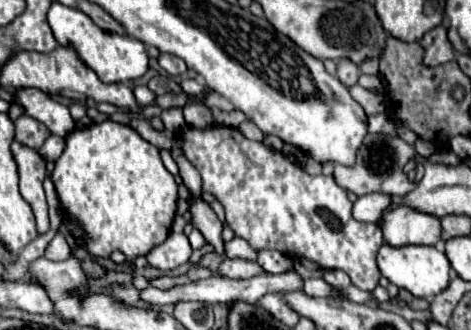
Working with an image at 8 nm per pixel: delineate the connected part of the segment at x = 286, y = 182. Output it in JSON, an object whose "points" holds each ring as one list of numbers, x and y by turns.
{"points":[[185,125,179,131,179,139,183,139,183,155,193,163,203,179,203,191,209,191,225,207,227,225,253,249,275,249,297,259,307,257,323,269,345,271,359,289,373,291,377,287,381,273,375,265,375,257,383,245,381,227,379,223,361,223,351,217,351,201,333,177,313,177,305,173,301,165,289,161,283,153,271,151,267,145,247,139,235,127,213,125,207,129,193,129]]}

